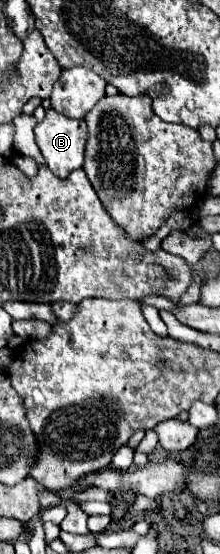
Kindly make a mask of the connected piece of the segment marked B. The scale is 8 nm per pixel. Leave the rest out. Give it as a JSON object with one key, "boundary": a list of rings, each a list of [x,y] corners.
{"boundary":[[[53,109],[35,127],[35,139],[47,167],[61,179],[83,167],[87,125],[83,119],[69,119]]]}

